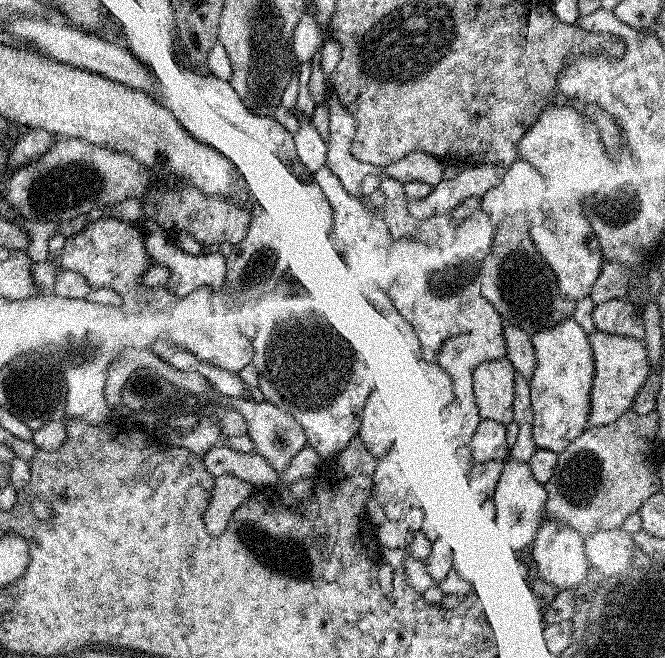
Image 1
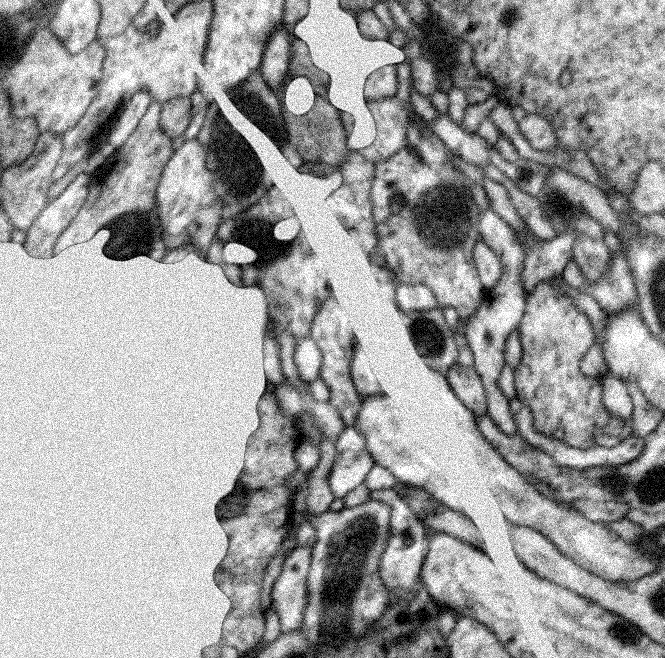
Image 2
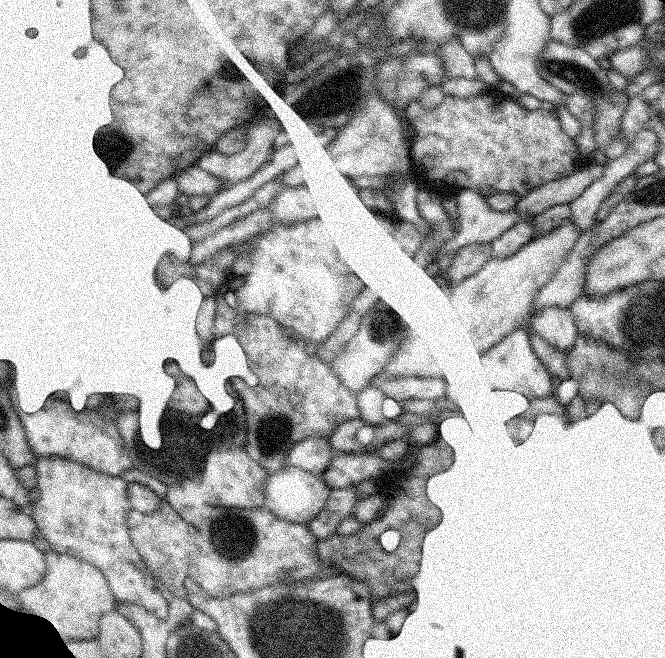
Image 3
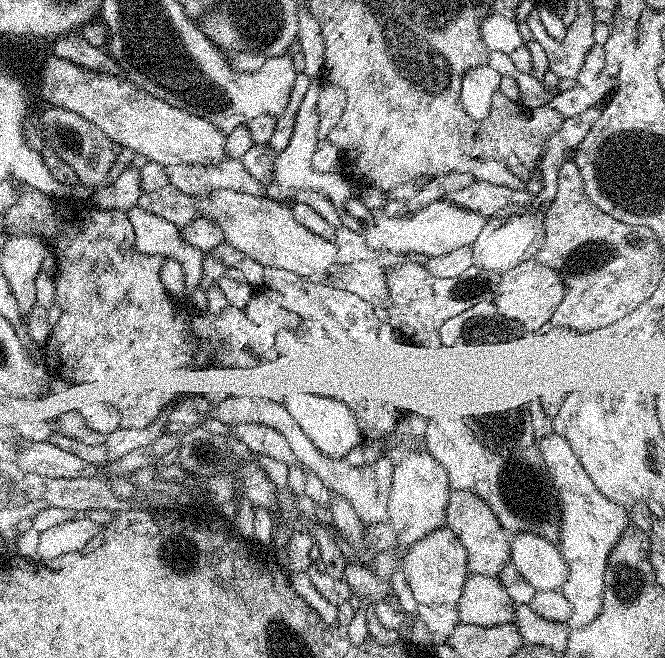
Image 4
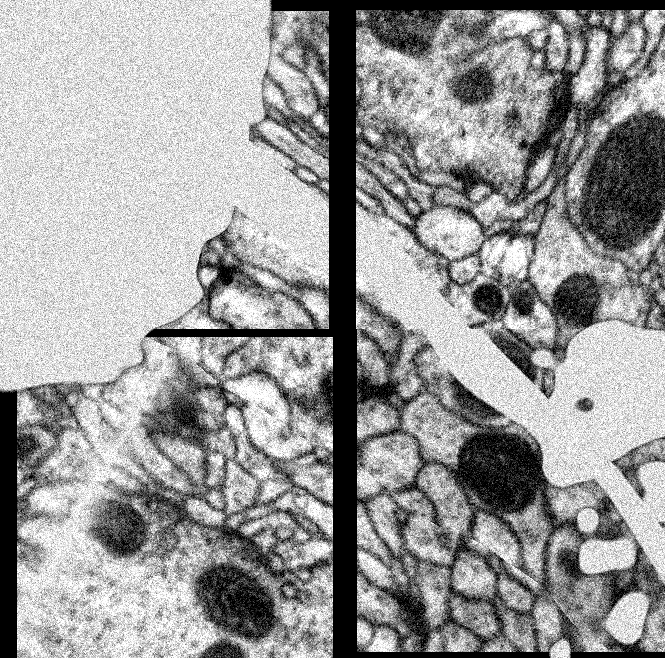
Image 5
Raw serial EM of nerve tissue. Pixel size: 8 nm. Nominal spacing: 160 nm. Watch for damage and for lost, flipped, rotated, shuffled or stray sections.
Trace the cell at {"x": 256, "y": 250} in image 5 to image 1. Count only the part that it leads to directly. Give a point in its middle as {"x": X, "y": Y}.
{"x": 27, "y": 87}

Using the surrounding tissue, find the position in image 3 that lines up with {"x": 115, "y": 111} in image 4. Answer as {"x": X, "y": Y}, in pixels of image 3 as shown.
{"x": 653, "y": 245}

